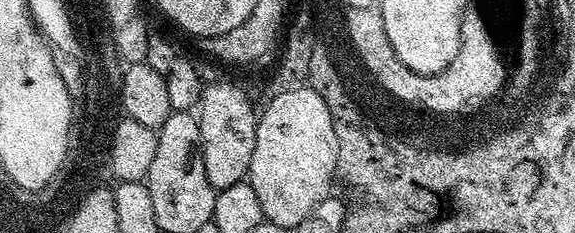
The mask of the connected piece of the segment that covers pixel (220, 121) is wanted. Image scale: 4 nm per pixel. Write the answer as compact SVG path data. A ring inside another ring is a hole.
M218 80L215 84L207 83L198 99L196 115L200 126L202 161L208 174L208 182L215 190L243 183L250 175L252 150L256 146L258 129L256 108L254 112L245 90L226 80Z

